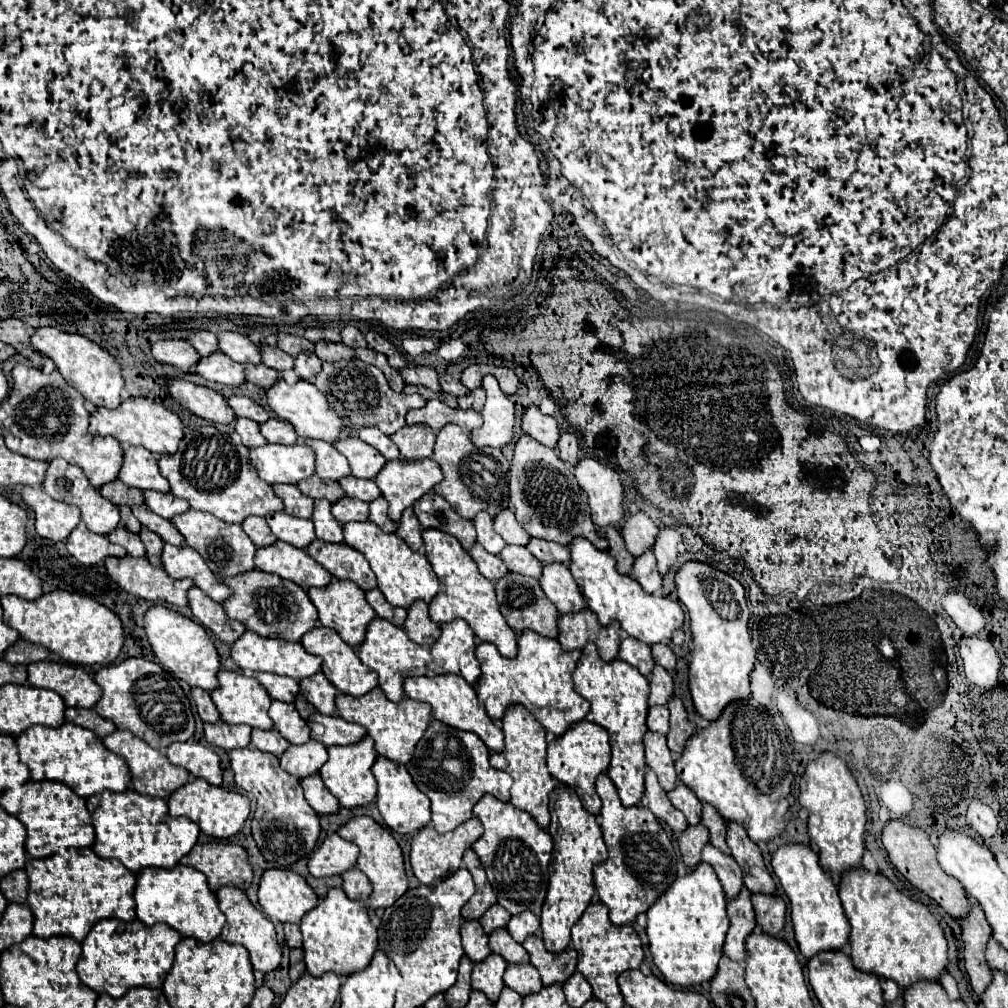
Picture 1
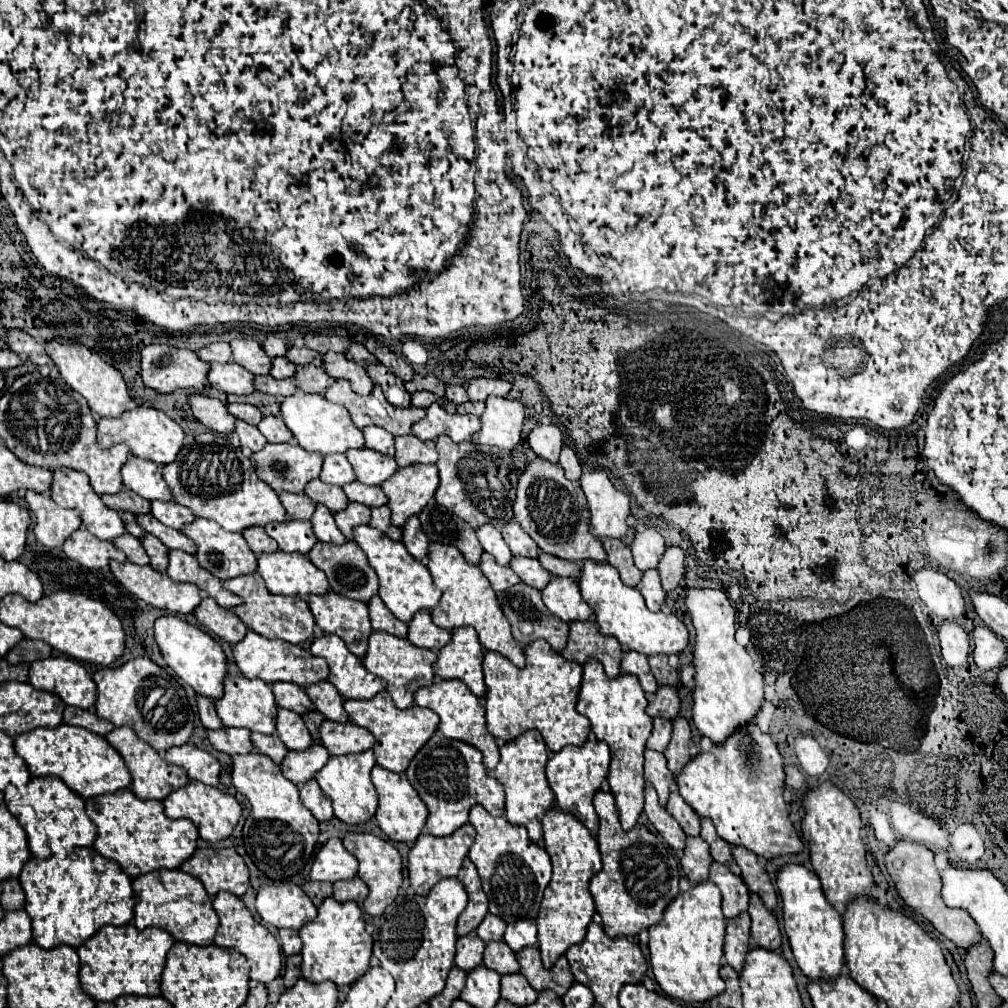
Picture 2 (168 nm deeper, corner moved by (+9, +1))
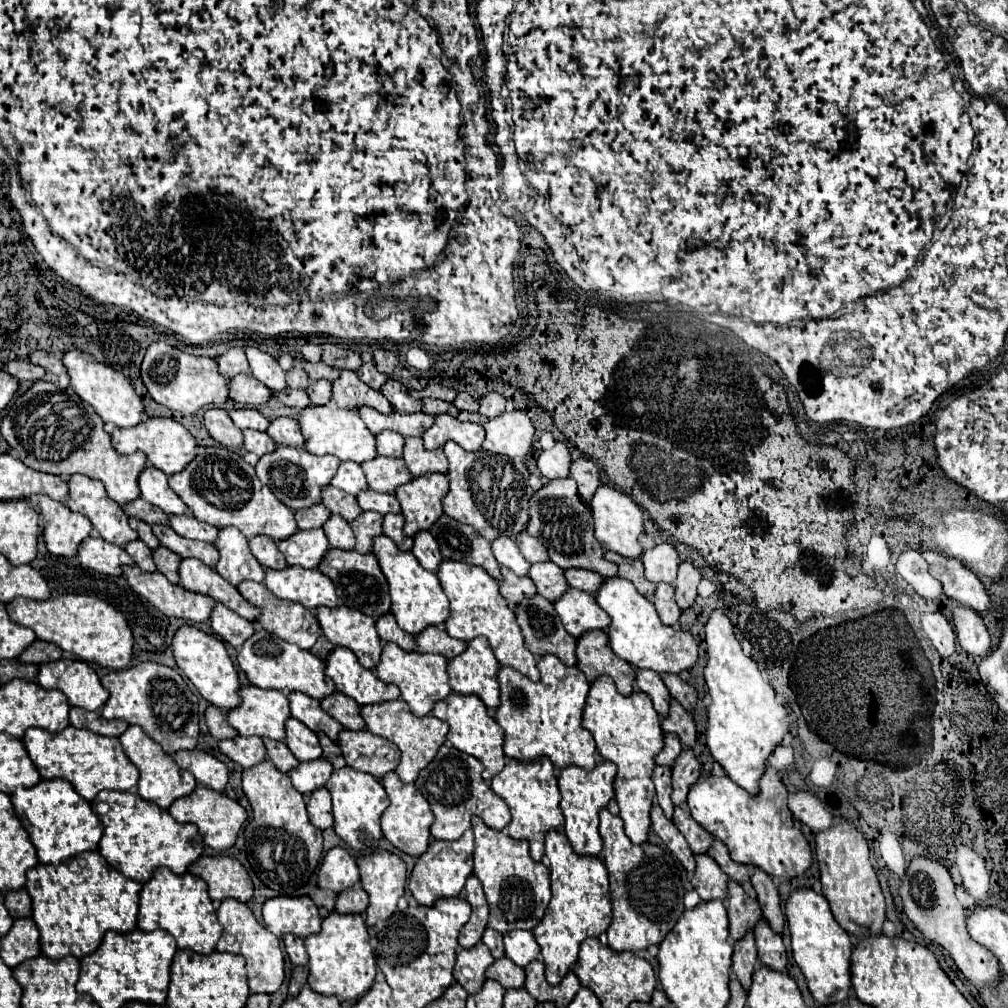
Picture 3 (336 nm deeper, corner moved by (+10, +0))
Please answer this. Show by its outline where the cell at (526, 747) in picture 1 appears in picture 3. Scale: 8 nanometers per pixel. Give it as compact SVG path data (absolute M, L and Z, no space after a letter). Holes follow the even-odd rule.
M509 760L509 764L503 768L501 774L497 774L491 780L491 790L505 800L505 804L511 810L511 822L507 826L507 834L515 840L527 840L529 852L535 862L541 862L543 858L543 840L549 830L561 830L563 828L563 814L559 808L561 792L557 788L555 768L549 764L549 760L533 760L533 764L525 764L519 760Z

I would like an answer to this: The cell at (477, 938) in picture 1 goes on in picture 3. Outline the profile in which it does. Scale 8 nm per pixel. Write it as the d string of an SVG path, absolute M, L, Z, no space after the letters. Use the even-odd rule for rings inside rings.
M477 944L477 948L471 950L459 950L457 952L457 964L453 968L453 978L457 984L461 984L469 994L475 994L481 990L485 982L485 970L495 962L489 948L485 944Z

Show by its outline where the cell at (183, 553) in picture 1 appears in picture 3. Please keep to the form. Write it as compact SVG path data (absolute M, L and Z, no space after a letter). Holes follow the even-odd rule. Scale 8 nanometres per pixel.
M187 558L187 560L181 560L179 574L181 574L181 586L185 590L207 594L249 622L255 622L261 616L261 610L255 608L253 604L249 604L239 594L237 588L233 588L229 582L221 580L221 576L217 576L215 568L209 568L205 564L201 564L199 560Z

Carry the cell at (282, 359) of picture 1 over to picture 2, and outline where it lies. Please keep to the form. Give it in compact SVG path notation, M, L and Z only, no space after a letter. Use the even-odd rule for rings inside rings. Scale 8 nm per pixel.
M274 357L272 359L272 367L270 367L270 375L276 379L286 379L292 377L296 371L296 365L290 363L286 357Z

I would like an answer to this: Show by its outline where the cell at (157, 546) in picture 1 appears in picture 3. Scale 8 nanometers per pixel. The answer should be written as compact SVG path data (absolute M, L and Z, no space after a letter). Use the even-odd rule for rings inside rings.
M159 546L155 552L153 552L153 560L157 564L157 570L161 574L167 576L169 582L173 584L179 584L179 564L181 564L181 556L177 556L175 552Z

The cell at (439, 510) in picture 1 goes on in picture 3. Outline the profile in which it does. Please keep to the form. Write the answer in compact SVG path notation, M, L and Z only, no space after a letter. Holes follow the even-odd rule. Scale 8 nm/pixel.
M441 516L441 520L437 520L437 524L433 524L429 532L437 540L445 560L457 560L457 562L481 566L497 582L503 578L499 570L499 562L491 552L491 542L485 540L473 528L449 516Z

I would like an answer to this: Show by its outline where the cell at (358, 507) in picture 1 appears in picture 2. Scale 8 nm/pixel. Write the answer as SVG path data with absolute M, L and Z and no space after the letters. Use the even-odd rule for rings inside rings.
M348 503L346 509L334 513L334 521L342 529L346 539L352 539L352 527L366 525L370 521L370 507L362 503Z

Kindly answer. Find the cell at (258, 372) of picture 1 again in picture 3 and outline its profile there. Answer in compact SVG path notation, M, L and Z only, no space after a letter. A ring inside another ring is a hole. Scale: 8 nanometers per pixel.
M287 388L285 392L273 392L275 398L279 398L285 406L289 408L297 408L297 410L303 410L303 408L309 408L311 406L311 400L307 396L307 392L301 392L301 390L291 390Z

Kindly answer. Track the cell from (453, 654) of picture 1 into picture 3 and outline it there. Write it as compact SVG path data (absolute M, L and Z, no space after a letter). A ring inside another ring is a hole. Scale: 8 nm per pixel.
M475 638L467 644L467 650L449 662L451 688L457 694L475 694L487 708L499 708L499 672L497 658L485 638Z

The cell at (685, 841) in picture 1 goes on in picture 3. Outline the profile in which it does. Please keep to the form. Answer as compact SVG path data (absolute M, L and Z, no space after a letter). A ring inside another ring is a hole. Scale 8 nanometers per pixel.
M695 856L697 860L697 870L693 874L693 888L695 892L701 896L703 902L709 900L727 900L727 884L729 884L729 876L725 876L721 872L721 868L717 868L717 862L713 858L705 856Z

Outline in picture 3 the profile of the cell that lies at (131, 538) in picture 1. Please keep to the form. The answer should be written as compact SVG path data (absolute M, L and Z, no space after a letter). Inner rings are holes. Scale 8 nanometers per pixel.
M135 540L135 542L129 542L127 546L125 546L125 552L135 560L135 564L141 568L141 570L145 570L145 572L155 572L157 568L155 568L155 562L153 562L153 552L141 542L141 540Z

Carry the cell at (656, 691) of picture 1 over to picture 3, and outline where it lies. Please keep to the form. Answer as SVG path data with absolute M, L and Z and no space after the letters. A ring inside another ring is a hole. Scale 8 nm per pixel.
M671 700L671 712L669 716L661 722L663 732L673 732L681 738L681 744L689 750L695 750L697 746L697 730L695 730L695 720L693 714L687 712L681 704Z

